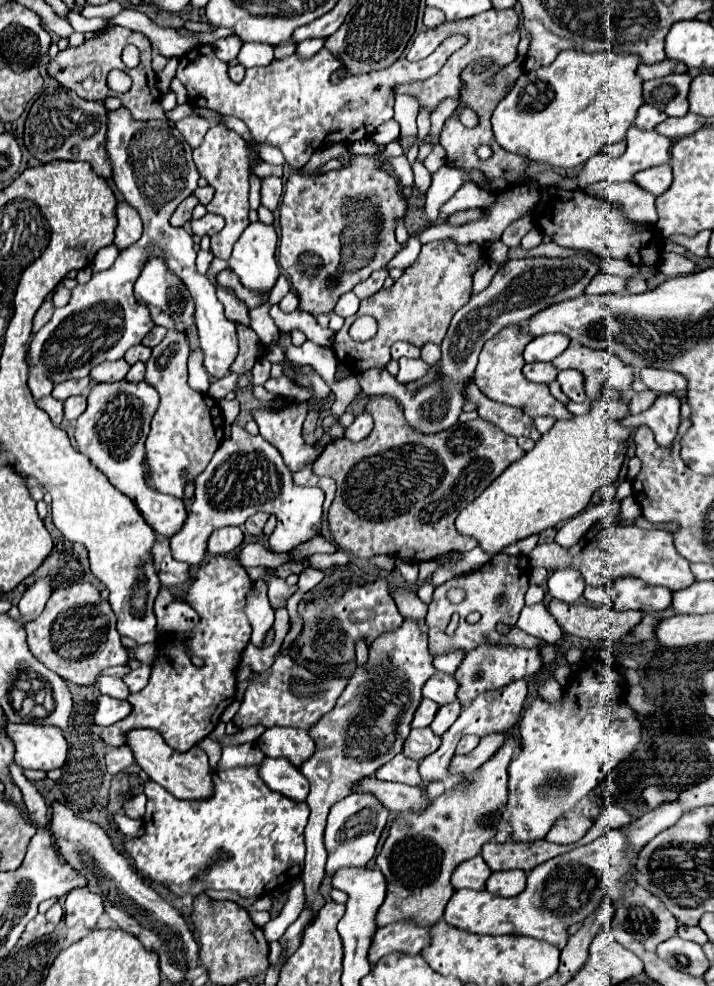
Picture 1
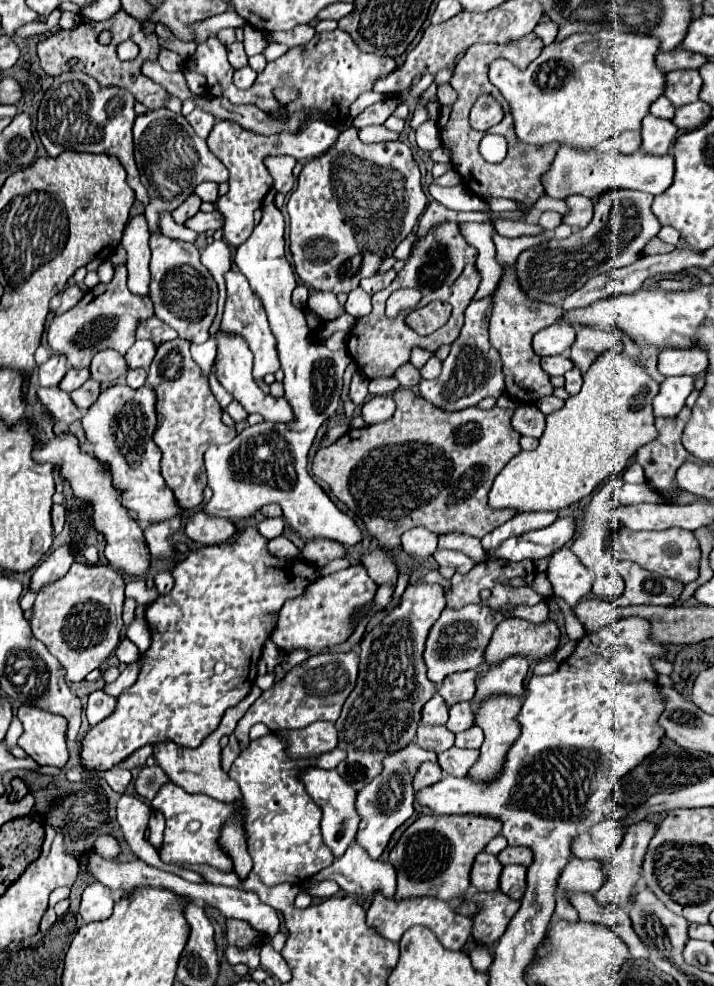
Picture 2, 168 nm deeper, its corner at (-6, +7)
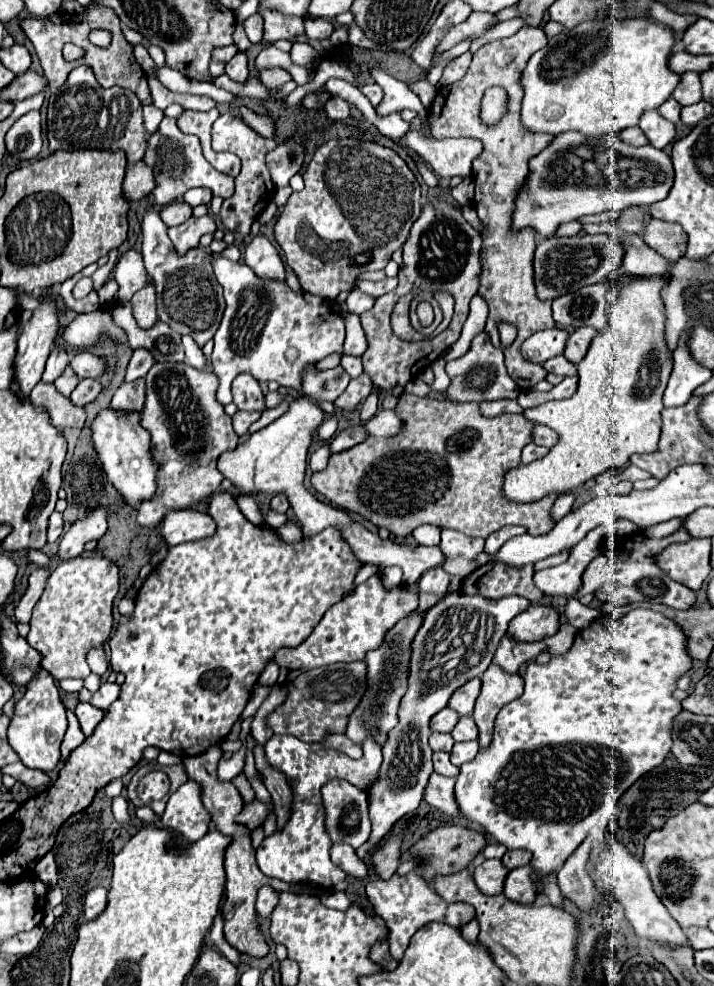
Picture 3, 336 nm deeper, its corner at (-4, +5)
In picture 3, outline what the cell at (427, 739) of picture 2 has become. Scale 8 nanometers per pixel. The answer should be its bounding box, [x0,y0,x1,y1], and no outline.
[429,733,455,753]

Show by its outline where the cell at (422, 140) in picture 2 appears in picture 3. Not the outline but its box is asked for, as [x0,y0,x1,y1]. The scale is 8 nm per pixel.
[369,67,427,127]

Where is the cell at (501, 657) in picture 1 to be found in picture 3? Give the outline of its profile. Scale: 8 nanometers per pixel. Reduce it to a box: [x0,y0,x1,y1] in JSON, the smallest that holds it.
[509,605,559,641]

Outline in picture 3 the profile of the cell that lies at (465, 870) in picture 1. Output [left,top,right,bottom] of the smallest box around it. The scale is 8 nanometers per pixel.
[473,859,509,895]

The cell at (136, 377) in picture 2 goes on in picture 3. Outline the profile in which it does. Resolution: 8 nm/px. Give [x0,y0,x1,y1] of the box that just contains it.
[111,379,145,413]

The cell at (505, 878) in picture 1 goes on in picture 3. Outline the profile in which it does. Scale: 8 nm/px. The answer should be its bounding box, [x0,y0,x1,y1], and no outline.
[503,865,539,903]

